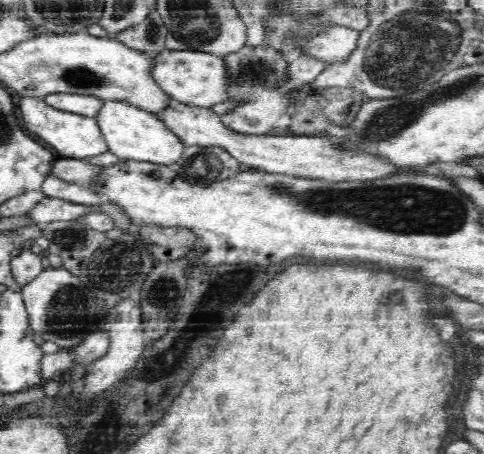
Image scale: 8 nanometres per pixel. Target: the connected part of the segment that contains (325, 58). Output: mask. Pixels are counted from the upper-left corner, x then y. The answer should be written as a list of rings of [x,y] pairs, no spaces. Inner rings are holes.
[[[335,25],[322,36],[300,45],[306,49],[308,56],[320,61],[325,67],[336,66],[350,62],[354,52],[358,50],[361,36],[359,30]]]

